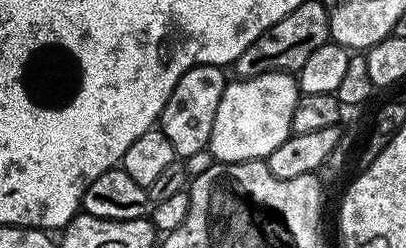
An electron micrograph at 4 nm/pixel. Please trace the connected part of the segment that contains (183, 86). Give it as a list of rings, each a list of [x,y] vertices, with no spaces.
[[[220,64],[196,65],[177,80],[159,118],[159,128],[167,135],[174,154],[184,159],[195,155],[195,151],[208,149],[211,127],[215,127],[215,111],[219,111],[219,99],[227,84],[227,76]]]

